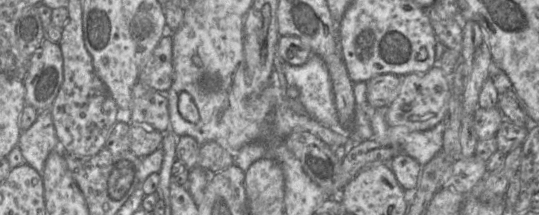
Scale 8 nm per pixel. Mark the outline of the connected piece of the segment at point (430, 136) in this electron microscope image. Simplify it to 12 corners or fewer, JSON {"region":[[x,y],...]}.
{"region":[[366,82],[353,84],[355,107],[370,121],[371,139],[398,147],[421,166],[442,150],[444,123],[425,131],[392,127],[374,108]]}

